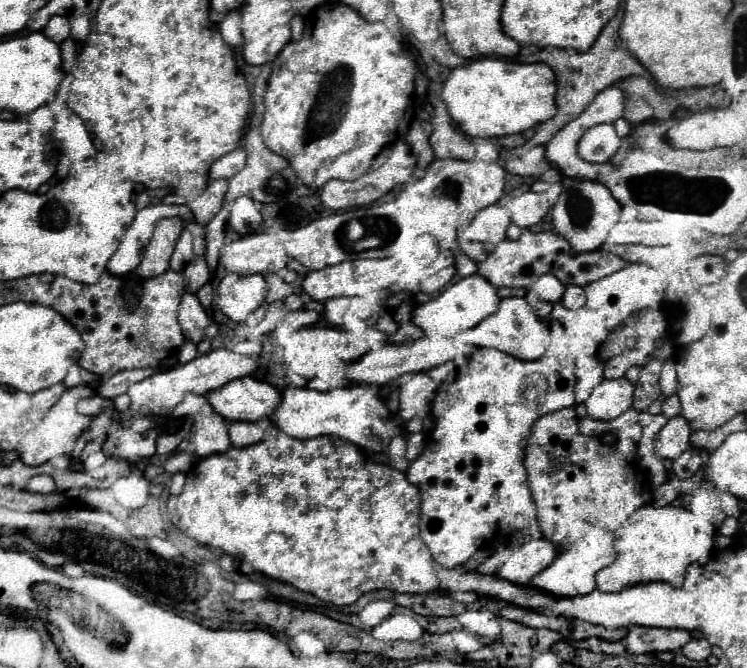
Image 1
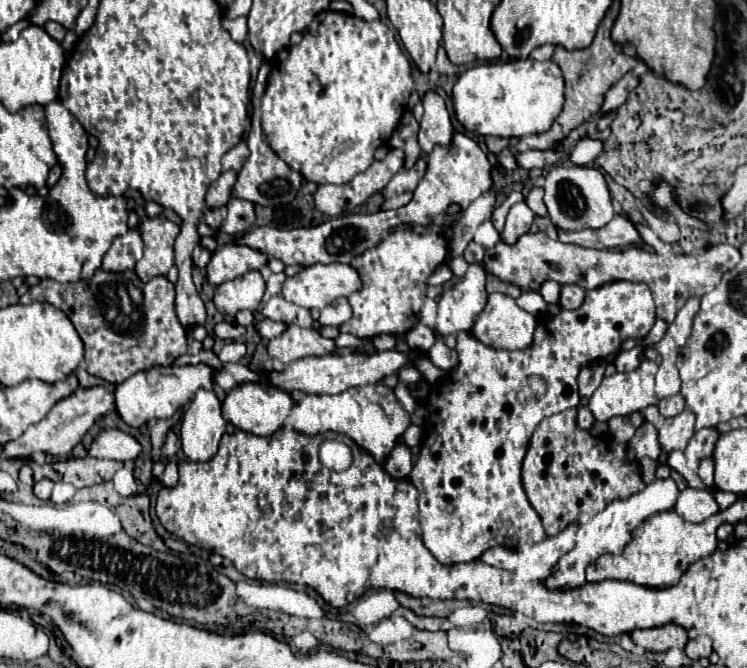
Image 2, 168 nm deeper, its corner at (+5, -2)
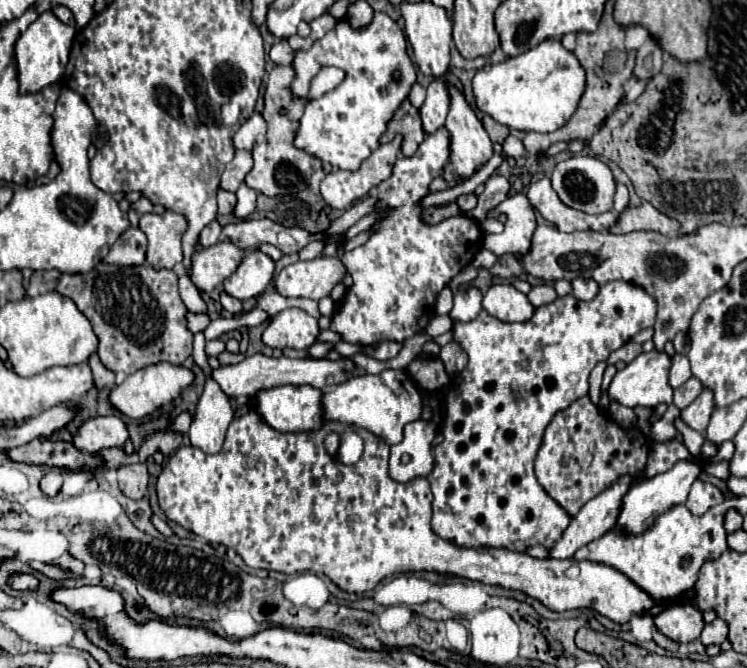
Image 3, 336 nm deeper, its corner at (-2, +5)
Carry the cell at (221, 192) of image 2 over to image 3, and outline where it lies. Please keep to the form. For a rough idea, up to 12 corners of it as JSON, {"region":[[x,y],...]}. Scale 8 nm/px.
{"region":[[236,151],[222,173],[220,187],[236,191],[250,169],[252,153]]}

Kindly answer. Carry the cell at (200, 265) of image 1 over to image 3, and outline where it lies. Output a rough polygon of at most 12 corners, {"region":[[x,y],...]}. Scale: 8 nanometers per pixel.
{"region":[[214,219],[200,233],[202,247],[218,243],[220,223]]}

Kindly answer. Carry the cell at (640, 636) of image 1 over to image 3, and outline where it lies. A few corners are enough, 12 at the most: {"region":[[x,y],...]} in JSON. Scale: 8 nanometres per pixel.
{"region":[[692,603],[654,617],[660,633],[678,643],[700,637],[704,617]]}

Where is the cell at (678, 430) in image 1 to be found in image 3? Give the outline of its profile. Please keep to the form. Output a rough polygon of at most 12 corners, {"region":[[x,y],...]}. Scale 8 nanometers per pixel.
{"region":[[702,391],[680,417],[702,433],[710,423],[712,393]]}

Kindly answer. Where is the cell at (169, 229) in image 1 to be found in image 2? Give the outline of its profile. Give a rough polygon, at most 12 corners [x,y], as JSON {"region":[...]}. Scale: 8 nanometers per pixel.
{"region":[[167,218],[139,224],[145,254],[137,276],[147,282],[173,266],[179,226]]}

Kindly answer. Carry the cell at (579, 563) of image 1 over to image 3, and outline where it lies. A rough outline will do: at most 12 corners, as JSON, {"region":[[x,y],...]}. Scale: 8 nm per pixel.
{"region":[[718,445],[700,457],[636,483],[618,525],[638,535],[658,515],[686,501]]}

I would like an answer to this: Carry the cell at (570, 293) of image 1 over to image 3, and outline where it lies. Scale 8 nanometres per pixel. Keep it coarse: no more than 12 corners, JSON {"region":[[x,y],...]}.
{"region":[[578,277],[572,281],[576,299],[590,301],[600,285],[594,279]]}

